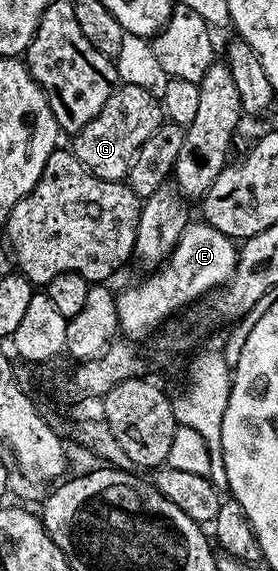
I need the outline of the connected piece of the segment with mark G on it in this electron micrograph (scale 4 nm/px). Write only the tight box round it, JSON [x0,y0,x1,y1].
[71,83,166,181]

